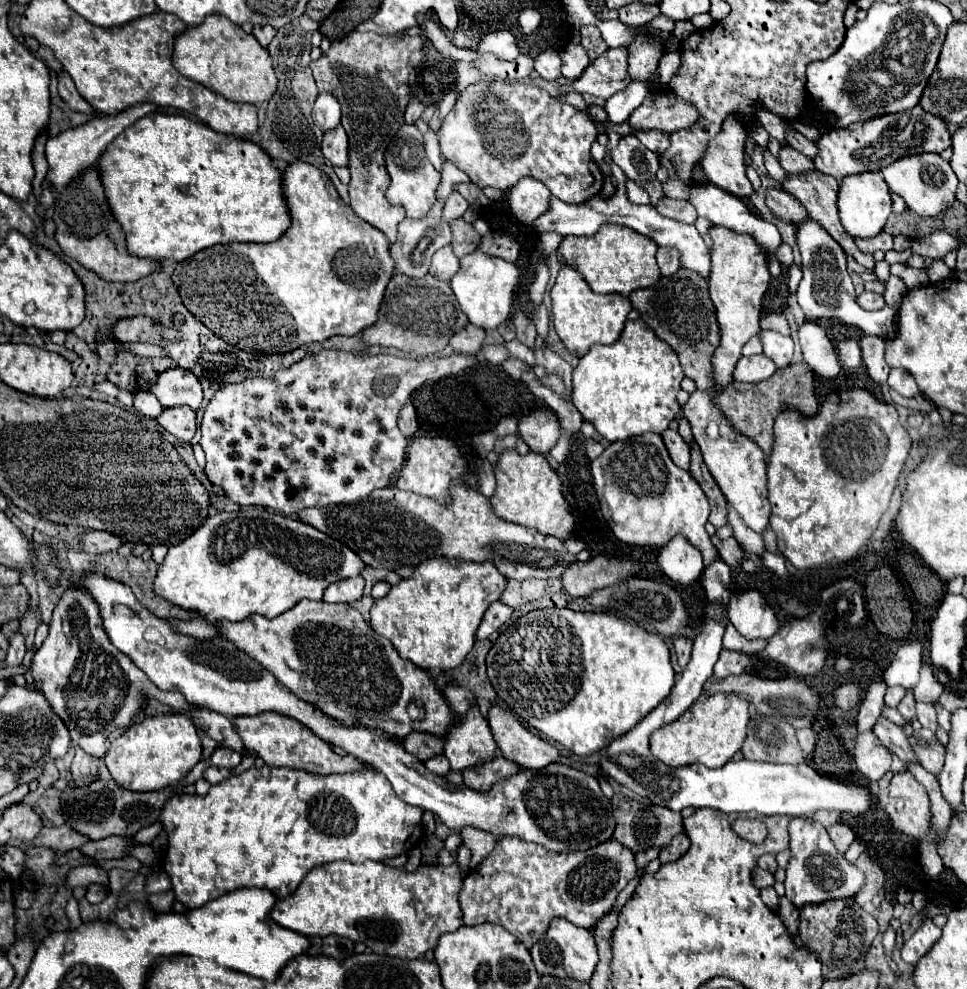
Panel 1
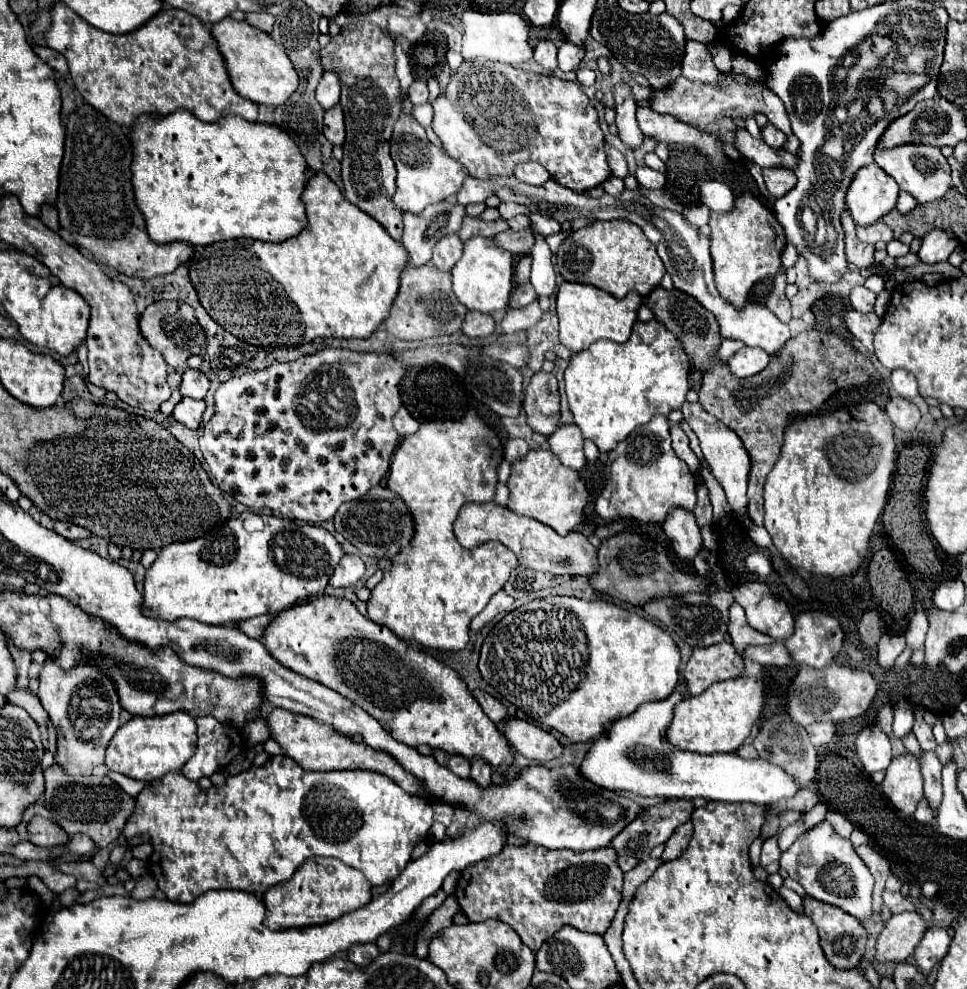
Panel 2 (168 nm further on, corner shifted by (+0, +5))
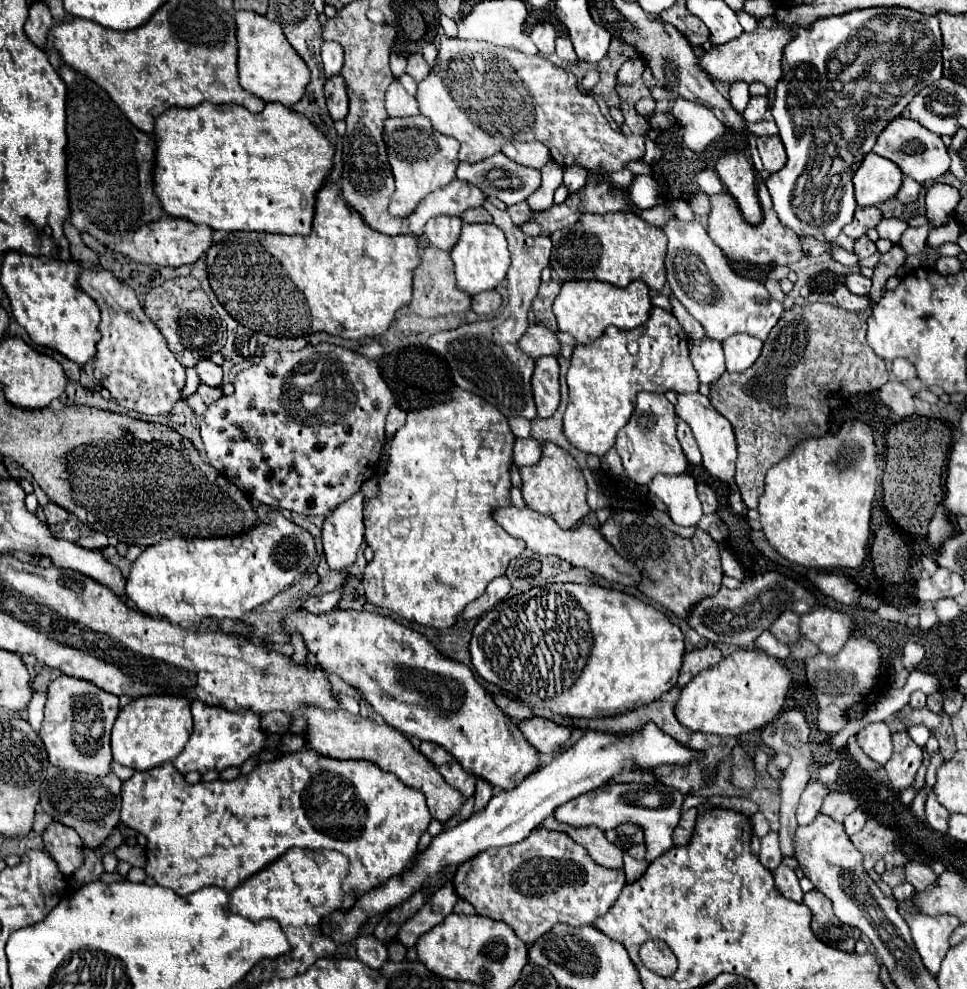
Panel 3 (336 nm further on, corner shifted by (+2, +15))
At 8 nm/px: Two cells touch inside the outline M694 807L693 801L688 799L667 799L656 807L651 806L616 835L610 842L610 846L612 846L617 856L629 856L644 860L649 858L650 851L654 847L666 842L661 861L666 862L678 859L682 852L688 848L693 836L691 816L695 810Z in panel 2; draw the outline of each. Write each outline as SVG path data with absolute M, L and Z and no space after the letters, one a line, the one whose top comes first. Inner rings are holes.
M667 799L656 807L651 806L616 835L610 842L610 846L617 856L635 857L639 860L647 859L654 847L668 841L676 828L691 820L694 807L693 801L688 799Z
M691 820L683 823L674 830L672 836L666 842L666 848L664 848L664 853L662 853L661 861L673 861L678 859L682 852L688 848L688 845L693 836L693 824Z

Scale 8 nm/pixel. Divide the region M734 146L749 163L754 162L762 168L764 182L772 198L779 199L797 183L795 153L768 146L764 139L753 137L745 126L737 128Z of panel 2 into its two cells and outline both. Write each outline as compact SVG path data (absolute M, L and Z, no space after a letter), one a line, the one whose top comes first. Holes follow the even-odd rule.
M745 126L737 128L734 146L749 163L754 162L761 168L786 167L795 170L795 153L768 146L764 139L753 137Z
M786 167L762 168L766 188L771 197L779 199L797 183L795 170Z

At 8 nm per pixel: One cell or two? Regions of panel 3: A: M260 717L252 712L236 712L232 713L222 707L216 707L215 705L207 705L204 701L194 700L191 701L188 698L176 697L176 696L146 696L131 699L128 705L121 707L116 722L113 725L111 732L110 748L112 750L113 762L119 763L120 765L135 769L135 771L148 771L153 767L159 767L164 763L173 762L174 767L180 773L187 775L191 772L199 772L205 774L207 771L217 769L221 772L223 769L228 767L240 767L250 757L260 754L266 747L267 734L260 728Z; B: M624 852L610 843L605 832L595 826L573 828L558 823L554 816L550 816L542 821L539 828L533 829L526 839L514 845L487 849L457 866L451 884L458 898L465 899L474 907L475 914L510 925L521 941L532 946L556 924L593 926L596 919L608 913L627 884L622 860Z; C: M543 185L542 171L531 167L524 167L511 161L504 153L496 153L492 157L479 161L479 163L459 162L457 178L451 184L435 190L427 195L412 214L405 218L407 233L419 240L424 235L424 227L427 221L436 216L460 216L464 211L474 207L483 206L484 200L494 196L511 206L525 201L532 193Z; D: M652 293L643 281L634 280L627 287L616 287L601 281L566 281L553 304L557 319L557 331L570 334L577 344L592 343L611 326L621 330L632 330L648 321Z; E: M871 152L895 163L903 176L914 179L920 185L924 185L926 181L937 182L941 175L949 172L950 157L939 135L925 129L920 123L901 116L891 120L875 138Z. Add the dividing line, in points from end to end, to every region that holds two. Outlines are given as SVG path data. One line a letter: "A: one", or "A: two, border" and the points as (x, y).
A: two, border (191, 702), (192, 730), (186, 744), (173, 762)
B: two, border (539, 828), (545, 827), (566, 831), (598, 863), (607, 867), (622, 868)
C: two, border (457, 177), (459, 180), (474, 184), (486, 198)
D: one
E: one

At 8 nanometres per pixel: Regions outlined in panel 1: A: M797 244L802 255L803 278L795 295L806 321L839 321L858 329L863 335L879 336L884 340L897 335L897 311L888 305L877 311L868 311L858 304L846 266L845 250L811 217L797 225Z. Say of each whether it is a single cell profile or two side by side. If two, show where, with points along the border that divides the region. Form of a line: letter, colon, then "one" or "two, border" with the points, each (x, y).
A: one

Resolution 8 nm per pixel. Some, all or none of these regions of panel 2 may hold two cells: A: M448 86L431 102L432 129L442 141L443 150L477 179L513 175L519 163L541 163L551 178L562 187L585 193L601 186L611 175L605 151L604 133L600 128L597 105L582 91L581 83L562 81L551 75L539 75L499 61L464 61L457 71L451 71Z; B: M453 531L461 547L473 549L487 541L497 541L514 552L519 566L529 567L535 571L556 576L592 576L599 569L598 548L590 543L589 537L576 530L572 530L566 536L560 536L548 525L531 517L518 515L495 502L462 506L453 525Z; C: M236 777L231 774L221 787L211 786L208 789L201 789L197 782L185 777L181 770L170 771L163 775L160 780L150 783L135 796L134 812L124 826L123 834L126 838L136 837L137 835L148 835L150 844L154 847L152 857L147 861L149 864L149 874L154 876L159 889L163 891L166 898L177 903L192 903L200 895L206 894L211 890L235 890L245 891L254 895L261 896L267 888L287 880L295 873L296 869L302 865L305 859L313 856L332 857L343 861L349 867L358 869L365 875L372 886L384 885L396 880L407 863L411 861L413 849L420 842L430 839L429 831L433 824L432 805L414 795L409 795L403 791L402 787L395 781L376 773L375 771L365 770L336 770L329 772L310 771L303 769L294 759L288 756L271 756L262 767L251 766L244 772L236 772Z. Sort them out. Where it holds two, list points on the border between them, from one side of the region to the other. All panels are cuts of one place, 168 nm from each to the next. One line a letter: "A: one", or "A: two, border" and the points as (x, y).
A: one
B: one
C: one

